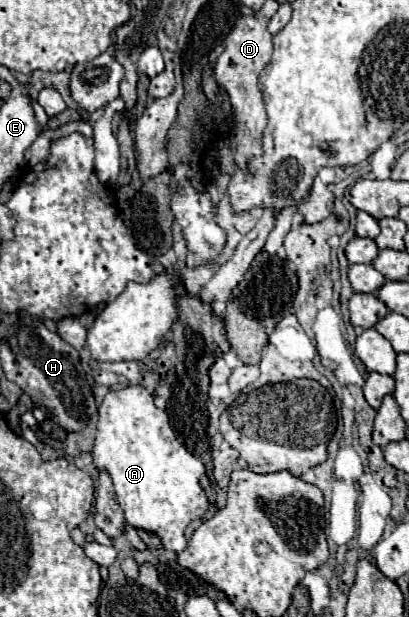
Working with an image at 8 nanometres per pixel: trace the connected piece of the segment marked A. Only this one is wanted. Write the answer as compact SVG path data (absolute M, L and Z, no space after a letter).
M127 386L121 390L109 390L99 406L99 422L97 422L97 436L93 444L93 464L99 472L107 472L113 480L117 502L125 512L127 524L133 528L143 528L153 532L161 538L165 550L181 552L185 548L185 528L191 520L201 518L207 508L207 496L203 494L199 480L205 472L205 466L185 450L181 442L177 442L169 418L165 410L159 410L153 404L153 394L143 386Z

